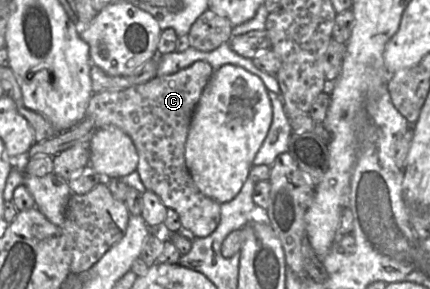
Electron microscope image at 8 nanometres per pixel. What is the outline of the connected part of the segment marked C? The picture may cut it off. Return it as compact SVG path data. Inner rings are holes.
M196 61L174 74L156 76L145 83L121 91L93 94L85 113L85 118L94 121L96 129L113 125L132 139L139 157L136 172L146 190L155 193L167 208L176 211L182 227L193 233L196 238L207 237L213 233L221 218L221 204L200 192L185 162L185 144L192 115L213 73L214 69L208 62Z

